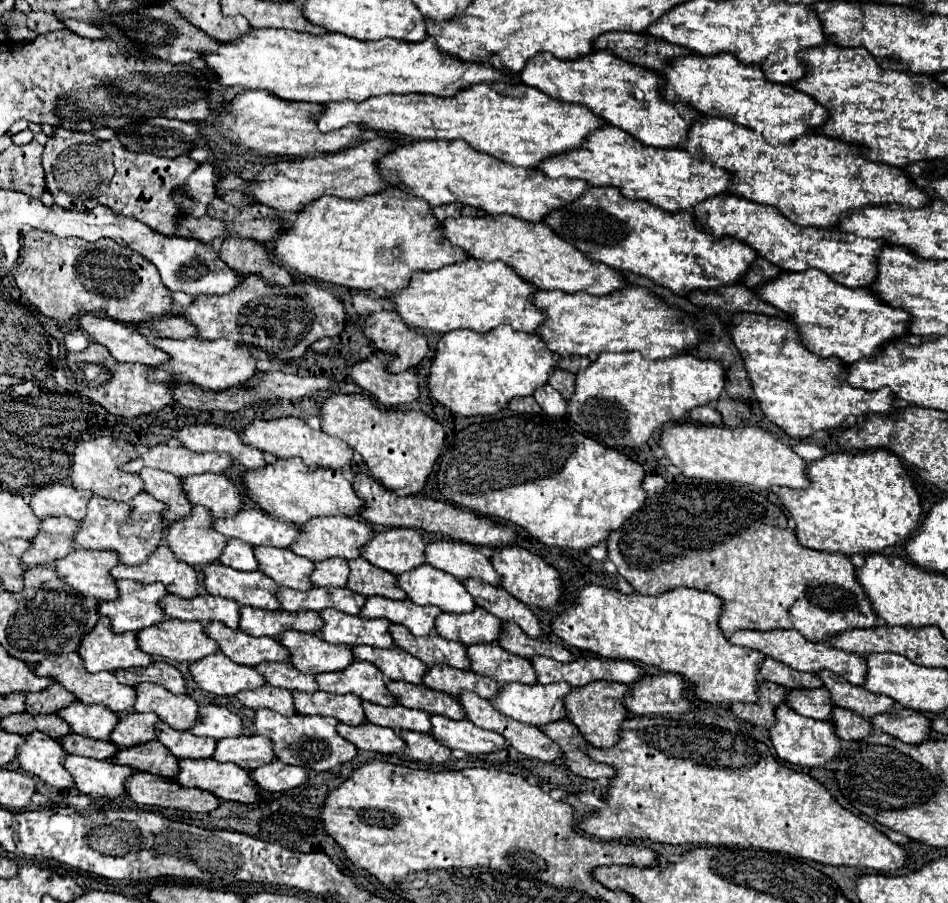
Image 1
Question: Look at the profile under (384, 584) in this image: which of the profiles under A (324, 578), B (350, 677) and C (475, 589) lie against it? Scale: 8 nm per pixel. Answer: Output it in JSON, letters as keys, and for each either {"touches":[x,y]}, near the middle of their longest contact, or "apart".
{"A":{"touches":[349,573]},"B":"apart","C":"apart"}

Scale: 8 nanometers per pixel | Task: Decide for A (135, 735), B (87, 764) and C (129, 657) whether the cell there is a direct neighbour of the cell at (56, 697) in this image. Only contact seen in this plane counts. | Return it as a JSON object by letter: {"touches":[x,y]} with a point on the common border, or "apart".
{"A":"apart","B":"apart","C":"apart"}

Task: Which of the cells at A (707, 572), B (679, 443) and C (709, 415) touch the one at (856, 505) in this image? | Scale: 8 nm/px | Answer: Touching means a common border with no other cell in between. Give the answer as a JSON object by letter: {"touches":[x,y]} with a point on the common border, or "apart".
{"A":{"touches":[816,549]},"B":{"touches":[799,488]},"C":"apart"}

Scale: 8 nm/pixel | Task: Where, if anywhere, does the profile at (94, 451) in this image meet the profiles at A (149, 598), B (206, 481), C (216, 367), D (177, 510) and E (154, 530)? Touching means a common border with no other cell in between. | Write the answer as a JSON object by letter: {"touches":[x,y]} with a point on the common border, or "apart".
{"A":"apart","B":"apart","C":"apart","D":{"touches":[142,480]},"E":{"touches":[118,499]}}

